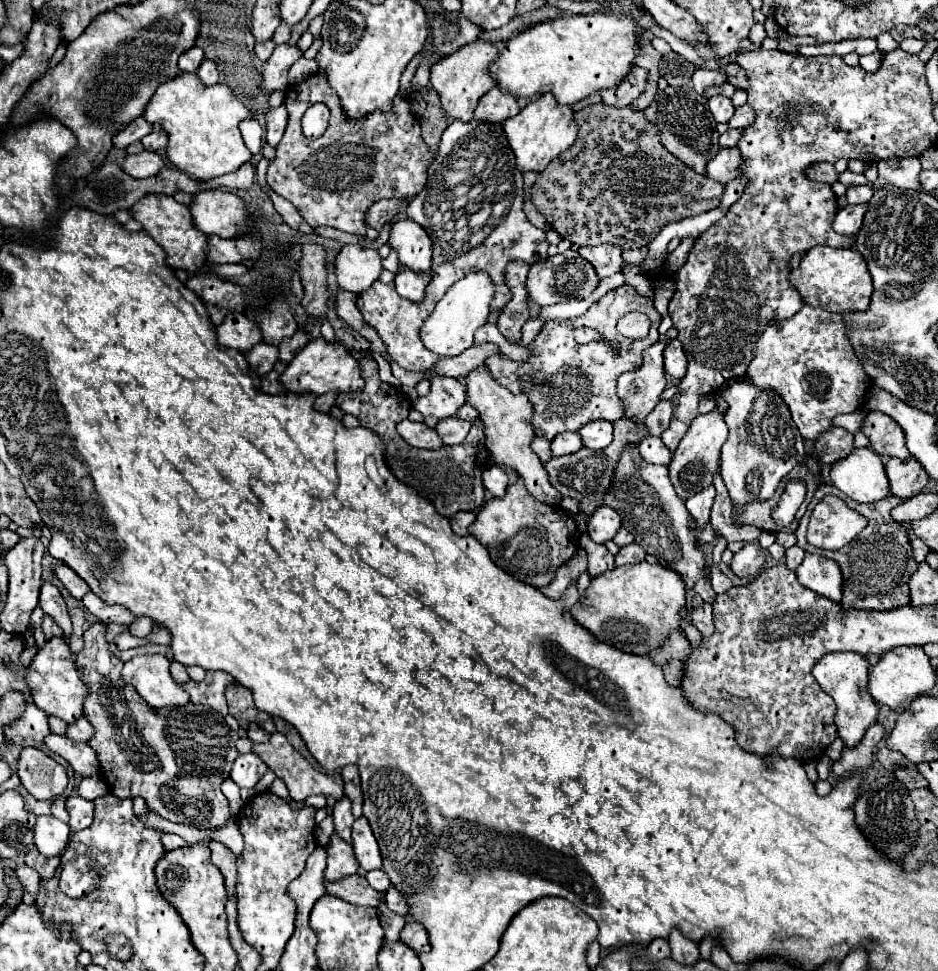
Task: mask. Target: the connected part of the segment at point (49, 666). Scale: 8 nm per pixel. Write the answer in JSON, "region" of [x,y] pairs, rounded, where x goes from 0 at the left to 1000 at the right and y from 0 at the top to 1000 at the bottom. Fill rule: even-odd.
{"region":[[[54,657],[46,667],[42,667],[29,690],[27,700],[33,709],[37,727],[44,729],[50,737],[61,737],[71,746],[78,746],[78,742],[84,742],[88,737],[88,725],[95,717],[95,709],[86,700],[82,682],[74,669],[74,663],[67,657]]]}

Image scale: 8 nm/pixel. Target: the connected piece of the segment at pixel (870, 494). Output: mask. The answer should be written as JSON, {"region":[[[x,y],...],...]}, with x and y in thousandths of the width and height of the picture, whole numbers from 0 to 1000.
{"region":[[[912,461],[886,480],[886,496],[912,517],[935,517],[948,511],[943,480],[929,461]]]}

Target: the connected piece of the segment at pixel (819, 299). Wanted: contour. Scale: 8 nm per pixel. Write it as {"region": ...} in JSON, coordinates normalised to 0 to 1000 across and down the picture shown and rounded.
{"region":[[[869,253],[856,262],[852,276],[848,276],[841,284],[843,292],[854,301],[860,313],[873,315],[877,319],[890,322],[920,321],[926,317],[926,309],[931,303],[931,286],[926,284],[924,272],[918,262],[909,255],[886,255],[886,253]]]}

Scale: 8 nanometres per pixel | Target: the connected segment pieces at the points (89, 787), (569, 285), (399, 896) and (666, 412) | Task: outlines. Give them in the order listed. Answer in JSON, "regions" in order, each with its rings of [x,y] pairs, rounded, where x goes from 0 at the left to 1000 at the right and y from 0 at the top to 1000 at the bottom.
{"regions":[[[[88,801],[84,807],[84,814],[82,814],[84,820],[95,822],[95,824],[101,824],[101,822],[110,820],[112,816],[114,816],[114,807],[108,801]]],[[[604,257],[600,262],[587,264],[587,266],[577,268],[566,274],[564,286],[562,286],[562,303],[575,315],[587,315],[587,313],[604,311],[604,309],[628,307],[630,301],[636,297],[636,292],[639,292],[639,284],[636,284],[634,276],[626,268],[622,268],[617,264],[617,260]]],[[[415,912],[415,917],[413,917],[410,931],[413,931],[419,939],[423,939],[423,941],[434,941],[434,925],[432,925],[430,919],[425,919],[425,917],[419,915],[419,912]]],[[[703,412],[700,420],[698,420],[698,422],[690,428],[690,433],[688,433],[690,443],[692,443],[696,449],[705,449],[705,447],[713,441],[715,426],[717,426],[717,414],[715,414],[715,412]]]]}

